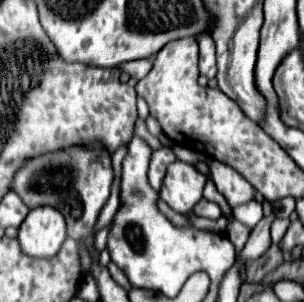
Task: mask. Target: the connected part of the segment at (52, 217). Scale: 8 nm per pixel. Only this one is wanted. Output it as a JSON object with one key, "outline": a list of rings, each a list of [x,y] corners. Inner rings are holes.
{"outline":[[[40,206],[28,212],[18,228],[18,242],[22,252],[32,258],[54,258],[68,238],[64,216],[50,206]]]}

